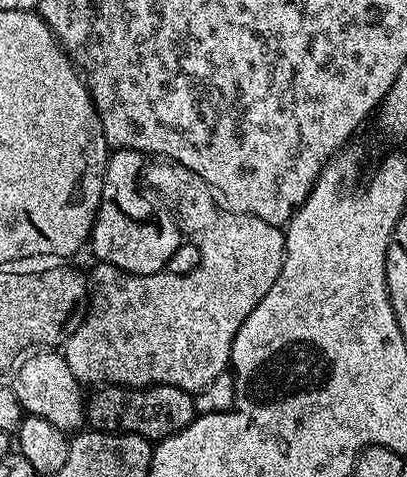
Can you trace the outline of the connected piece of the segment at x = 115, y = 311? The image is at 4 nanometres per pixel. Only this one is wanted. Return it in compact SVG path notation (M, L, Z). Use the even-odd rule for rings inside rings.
M168 157L149 160L142 177L145 182L153 181L170 200L176 201L174 216L180 232L200 252L198 267L186 275L167 271L142 275L96 263L90 272L88 313L78 331L64 342L62 352L70 371L81 383L104 381L100 383L105 386L125 387L173 385L179 389L199 391L229 368L232 344L242 323L250 311L266 299L266 291L274 287L274 279L278 279L284 262L285 230L279 225L266 223L266 219L221 207L214 190L205 183L202 175Z

